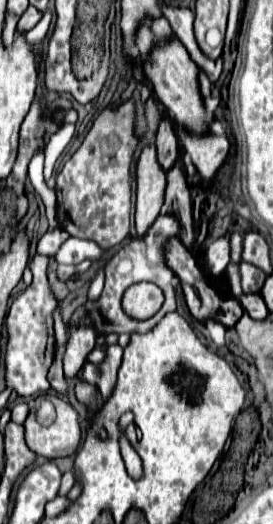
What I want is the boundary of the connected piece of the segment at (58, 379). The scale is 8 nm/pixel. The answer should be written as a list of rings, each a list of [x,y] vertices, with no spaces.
[[[58,343],[56,345],[56,355],[54,355],[54,363],[48,371],[48,381],[50,385],[58,391],[58,393],[66,393],[66,379],[64,379],[64,373],[62,373],[62,357],[64,357],[64,351],[66,351],[66,343]]]

